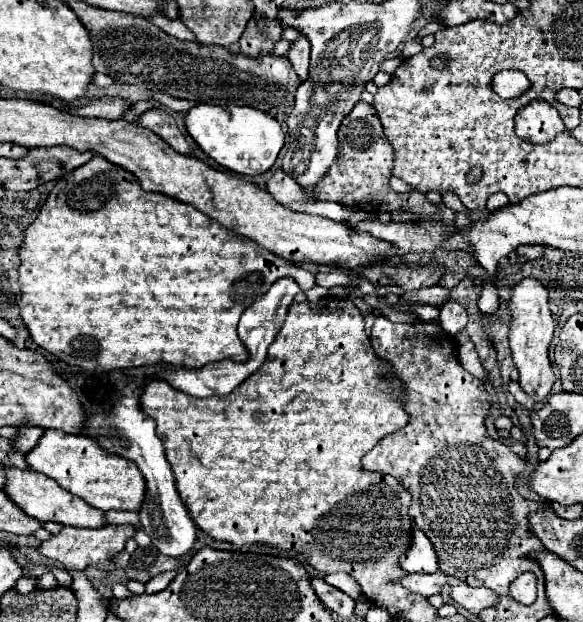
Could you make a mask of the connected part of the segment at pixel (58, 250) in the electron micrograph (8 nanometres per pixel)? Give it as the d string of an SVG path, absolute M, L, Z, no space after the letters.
M94 156L90 162L84 166L72 170L68 176L64 176L64 184L56 196L48 196L46 202L42 204L42 210L38 214L38 224L32 222L26 232L24 232L24 242L18 250L18 256L22 260L18 268L18 280L22 288L22 298L20 298L20 318L24 326L28 328L32 340L44 348L46 352L58 356L58 360L86 368L86 370L118 370L118 368L134 368L134 366L150 366L150 364L168 364L168 366L180 366L180 368L202 368L208 362L218 362L218 360L236 360L244 362L246 348L238 338L236 324L244 312L244 308L250 306L256 298L268 292L268 288L282 276L294 276L296 282L300 284L301 290L312 288L312 272L306 268L292 264L272 252L264 252L254 240L240 238L232 240L228 238L228 230L212 222L206 214L196 210L194 206L188 206L184 202L178 202L166 194L156 194L156 192L144 192L134 180L130 172L124 172L122 168L116 168L114 164L108 164L102 156Z

